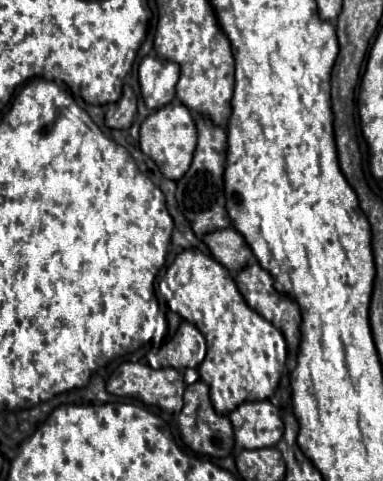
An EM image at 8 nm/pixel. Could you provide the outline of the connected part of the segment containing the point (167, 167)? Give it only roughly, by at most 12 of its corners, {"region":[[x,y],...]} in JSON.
{"region":[[179,100],[141,124],[141,150],[169,180],[197,146],[193,114]]}

